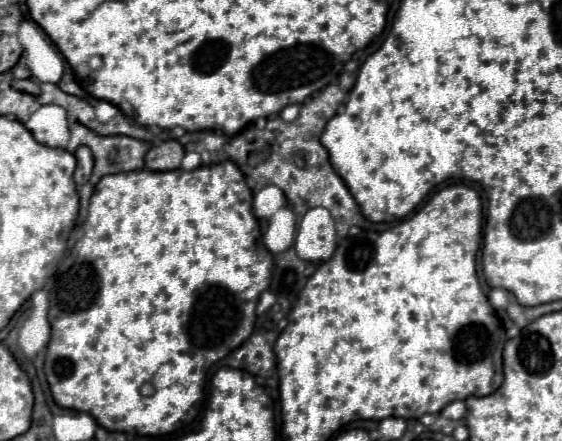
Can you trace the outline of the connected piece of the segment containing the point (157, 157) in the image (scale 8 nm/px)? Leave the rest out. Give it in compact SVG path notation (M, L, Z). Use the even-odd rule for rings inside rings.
M165 140L159 146L153 146L145 156L145 168L149 170L175 170L181 166L181 160L185 156L183 146L177 140Z

